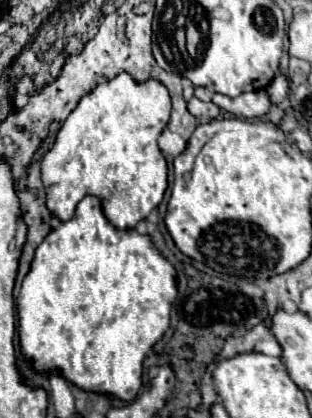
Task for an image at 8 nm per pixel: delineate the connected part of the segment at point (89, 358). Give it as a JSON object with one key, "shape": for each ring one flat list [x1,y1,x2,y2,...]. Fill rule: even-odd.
{"shape":[[84,197,78,205,76,205,76,213,70,221,60,223,60,227,52,229,48,233,48,237,38,245,30,271,26,273,24,281,22,281,22,289,18,293,16,299,16,307,18,307,18,337,20,337,20,353,26,361,30,361,32,369,38,373,58,373,60,377,64,377,68,383,76,385,82,391,92,391,92,393,100,393,100,395,108,395,110,399,120,399,120,401,134,401,134,397,138,395,140,387,142,387,142,361,146,357,146,351,166,333,166,329,170,327,170,309,172,303,176,299,176,271,174,267,156,251,156,247,152,245,148,235,140,235,134,229,128,231,120,231,116,227,112,227,108,223,108,219,102,213,100,207,100,199,98,197]]}

